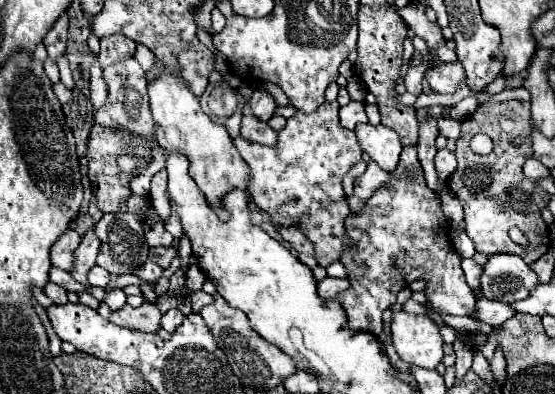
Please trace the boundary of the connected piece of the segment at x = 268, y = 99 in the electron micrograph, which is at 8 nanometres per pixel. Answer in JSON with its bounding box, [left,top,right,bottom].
[249,88,277,122]

